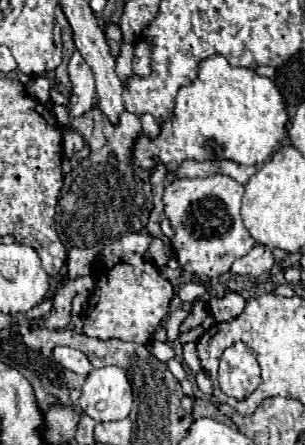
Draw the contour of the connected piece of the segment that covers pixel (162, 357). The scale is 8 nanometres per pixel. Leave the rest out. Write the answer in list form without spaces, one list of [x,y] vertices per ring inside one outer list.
[[[153,341],[151,343],[151,353],[159,359],[159,361],[169,361],[173,357],[173,349],[167,345],[167,343],[159,343],[159,341]]]

